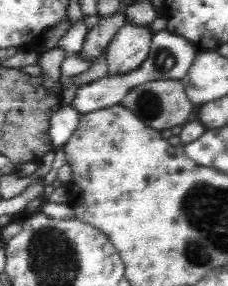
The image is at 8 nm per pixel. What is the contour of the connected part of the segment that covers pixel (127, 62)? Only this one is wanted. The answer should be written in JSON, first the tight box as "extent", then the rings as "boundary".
{"extent":[106,22,154,76],"boundary":[[[128,22],[106,47],[108,76],[124,76],[136,71],[148,57],[154,33],[149,26]]]}

